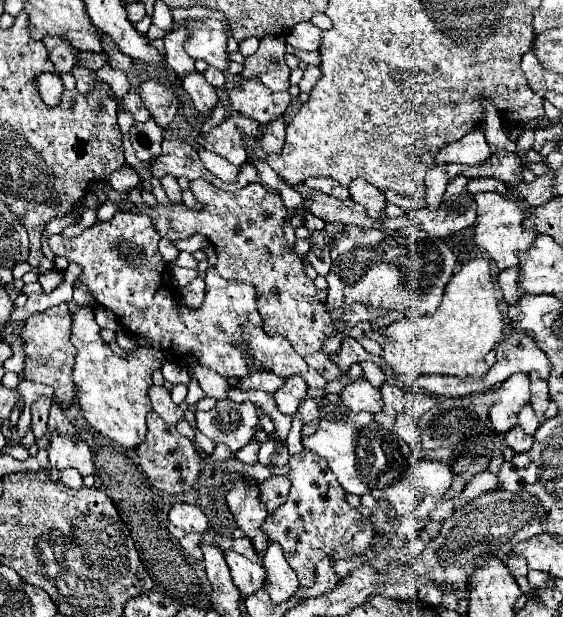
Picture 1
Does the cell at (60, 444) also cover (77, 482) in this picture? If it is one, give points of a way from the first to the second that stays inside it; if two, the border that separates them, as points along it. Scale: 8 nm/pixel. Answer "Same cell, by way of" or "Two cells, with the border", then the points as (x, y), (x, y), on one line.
Two cells, with the border (49, 469), (55, 469), (59, 472), (64, 472), (69, 468), (74, 468), (75, 470), (78, 470), (83, 477)

